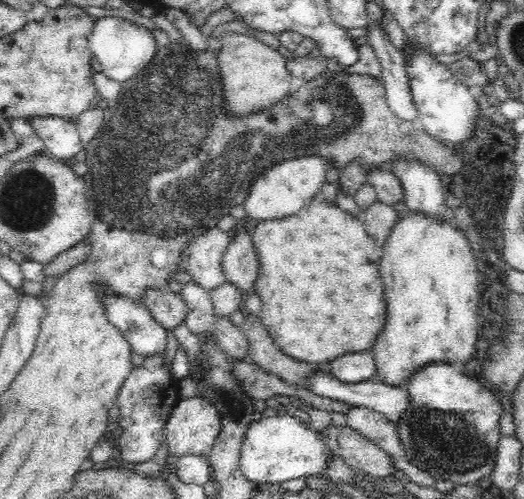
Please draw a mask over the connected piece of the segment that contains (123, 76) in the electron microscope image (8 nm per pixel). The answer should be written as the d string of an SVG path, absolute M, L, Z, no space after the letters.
M105 16L93 23L93 29L89 33L89 47L102 65L102 72L120 84L129 78L145 70L145 67L154 60L157 51L155 37L151 30L143 25L129 22L121 17Z

